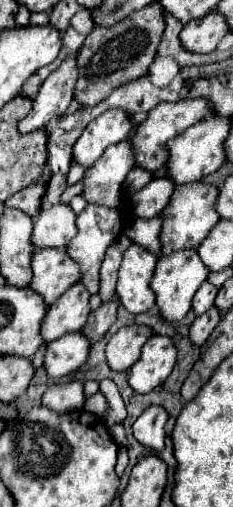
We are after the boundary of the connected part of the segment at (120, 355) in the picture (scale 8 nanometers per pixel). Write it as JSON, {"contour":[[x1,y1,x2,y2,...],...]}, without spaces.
{"contour":[[125,326,113,334,105,348,107,364,115,372,129,370,141,356,143,344,151,338,151,330,147,326]]}

